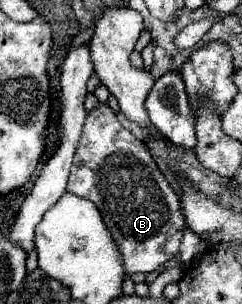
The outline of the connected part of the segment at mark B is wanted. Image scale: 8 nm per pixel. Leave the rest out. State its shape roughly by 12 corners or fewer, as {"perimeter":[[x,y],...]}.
{"perimeter":[[110,106],[88,112],[68,192],[126,274],[180,248],[178,194]]}

